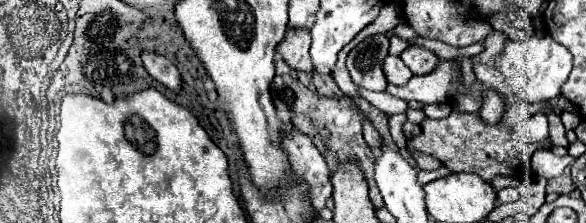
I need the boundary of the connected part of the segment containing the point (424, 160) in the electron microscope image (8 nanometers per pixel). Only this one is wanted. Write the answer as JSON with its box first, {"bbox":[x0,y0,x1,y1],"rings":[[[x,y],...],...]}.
{"bbox":[408,148,440,170],"rings":[[[412,148],[408,152],[410,152],[410,156],[416,160],[416,164],[422,170],[436,170],[436,168],[440,168],[440,160],[436,160],[434,156],[428,156],[428,154],[422,154],[422,152],[412,152]]]}

